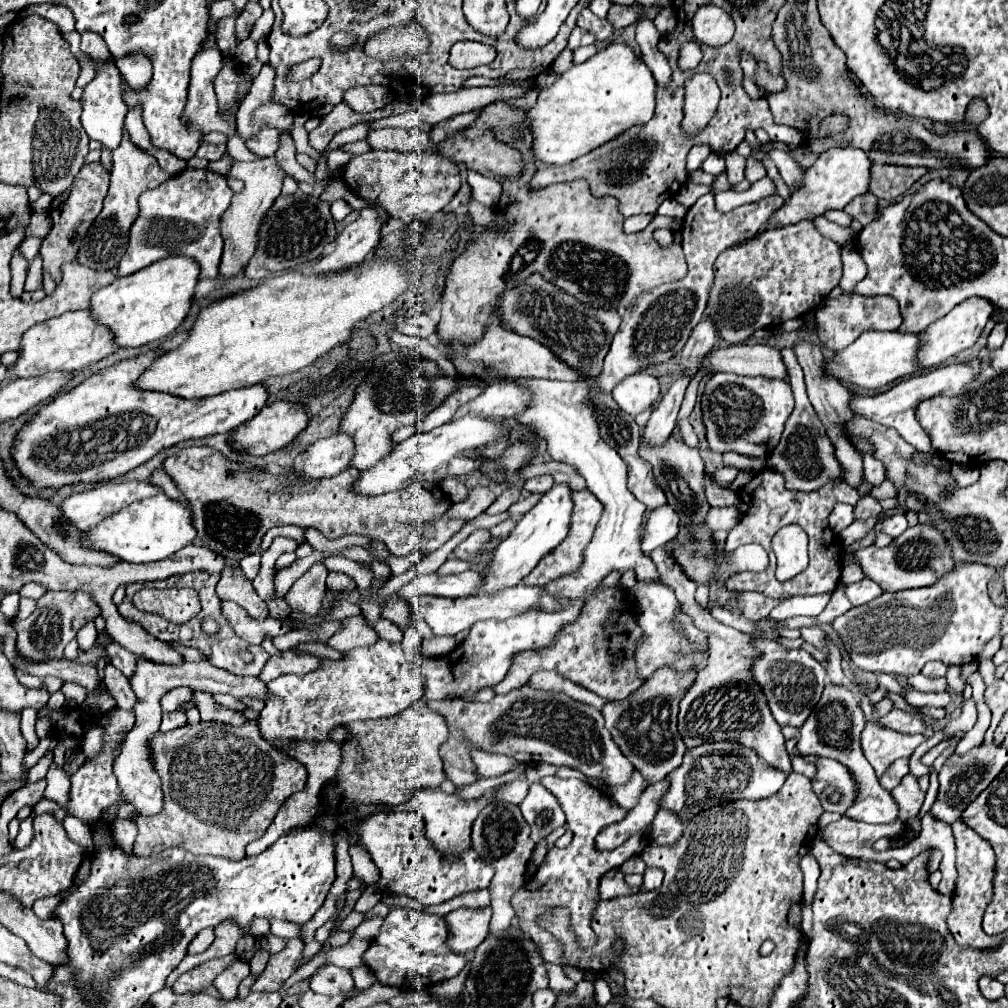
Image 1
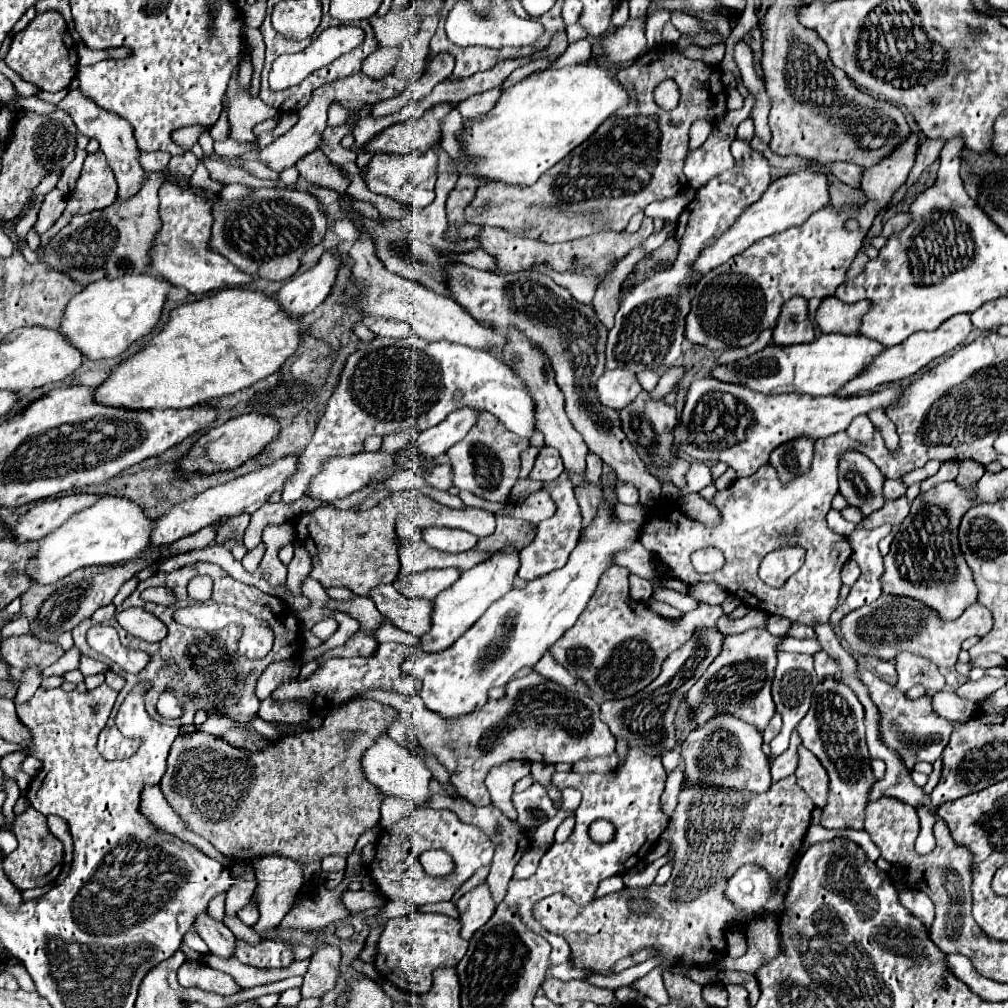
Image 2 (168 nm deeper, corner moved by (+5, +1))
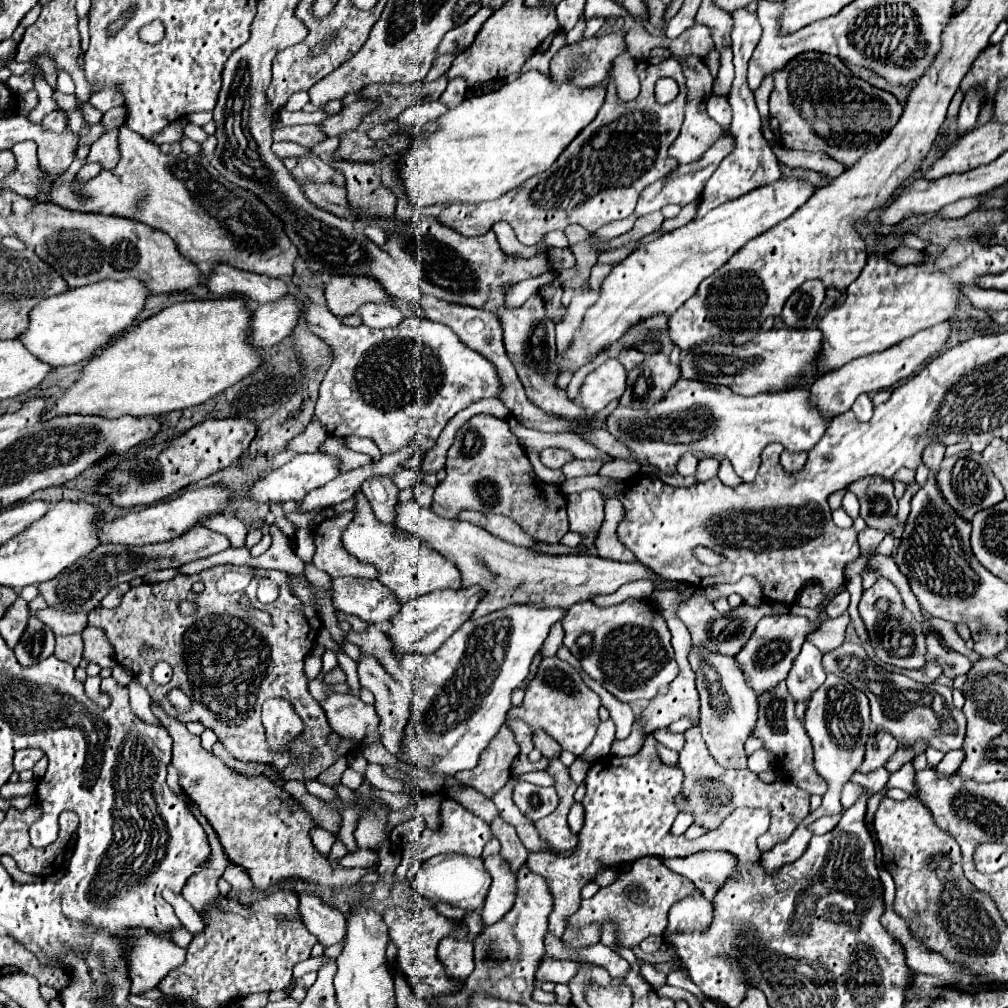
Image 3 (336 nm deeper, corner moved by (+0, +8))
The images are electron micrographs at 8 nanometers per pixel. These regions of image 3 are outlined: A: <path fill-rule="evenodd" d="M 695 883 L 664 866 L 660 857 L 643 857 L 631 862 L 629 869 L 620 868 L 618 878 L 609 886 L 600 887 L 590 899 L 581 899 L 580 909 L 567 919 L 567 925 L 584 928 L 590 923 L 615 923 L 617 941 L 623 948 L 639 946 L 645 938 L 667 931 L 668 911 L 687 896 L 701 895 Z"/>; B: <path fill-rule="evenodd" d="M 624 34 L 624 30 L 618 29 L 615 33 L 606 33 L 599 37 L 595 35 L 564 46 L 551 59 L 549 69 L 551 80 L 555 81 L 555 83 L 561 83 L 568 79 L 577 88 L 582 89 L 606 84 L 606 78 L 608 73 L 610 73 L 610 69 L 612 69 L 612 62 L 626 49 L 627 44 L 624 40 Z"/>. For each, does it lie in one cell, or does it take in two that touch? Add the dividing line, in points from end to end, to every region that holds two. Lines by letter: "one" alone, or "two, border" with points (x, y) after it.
A: one
B: one

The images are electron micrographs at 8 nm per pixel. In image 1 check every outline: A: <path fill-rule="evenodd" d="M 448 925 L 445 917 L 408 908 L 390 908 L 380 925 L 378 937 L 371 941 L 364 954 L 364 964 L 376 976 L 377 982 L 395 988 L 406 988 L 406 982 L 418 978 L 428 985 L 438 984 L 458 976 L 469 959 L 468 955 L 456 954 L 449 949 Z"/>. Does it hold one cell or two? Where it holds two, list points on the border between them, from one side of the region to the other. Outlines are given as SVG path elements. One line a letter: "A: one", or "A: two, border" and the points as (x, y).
A: one

